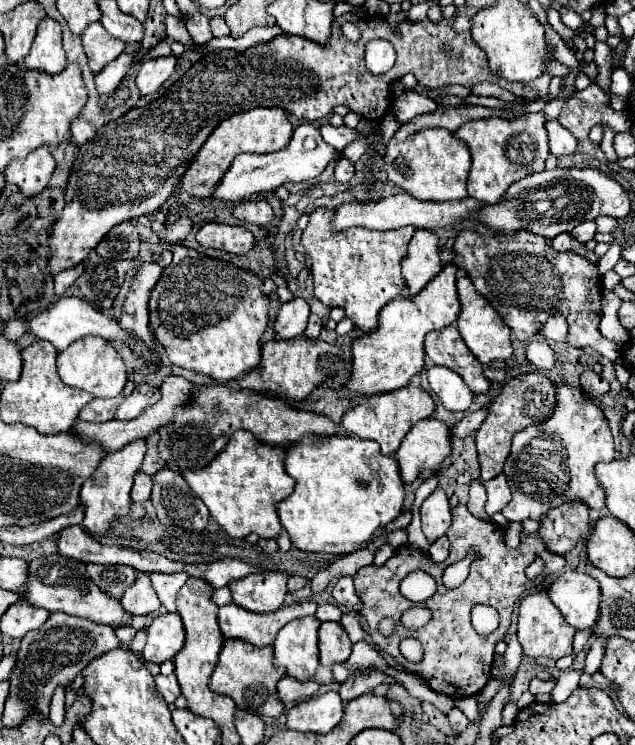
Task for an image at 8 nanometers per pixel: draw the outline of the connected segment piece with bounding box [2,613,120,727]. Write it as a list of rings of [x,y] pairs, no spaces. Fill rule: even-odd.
[[[50,613],[46,623],[20,641],[20,649],[16,655],[16,665],[24,665],[24,677],[10,679],[10,695],[6,701],[2,723],[4,727],[16,727],[26,721],[32,713],[40,719],[48,719],[50,699],[58,685],[66,687],[74,681],[74,677],[92,661],[94,657],[120,647],[118,637],[112,627],[100,627],[98,635],[84,635],[84,619],[70,617],[64,613]],[[28,681],[30,681],[30,701],[28,701]]]

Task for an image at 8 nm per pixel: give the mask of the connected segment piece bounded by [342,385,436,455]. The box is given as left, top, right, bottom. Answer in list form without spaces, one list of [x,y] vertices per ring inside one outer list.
[[[406,385],[406,387],[400,387],[400,389],[388,391],[388,393],[366,397],[362,403],[354,405],[342,417],[342,427],[350,435],[378,441],[378,445],[380,445],[384,455],[394,455],[396,449],[400,447],[402,439],[406,437],[406,433],[412,429],[412,425],[416,425],[422,419],[432,417],[434,409],[436,407],[434,407],[434,399],[430,397],[430,393],[426,393],[422,387]]]

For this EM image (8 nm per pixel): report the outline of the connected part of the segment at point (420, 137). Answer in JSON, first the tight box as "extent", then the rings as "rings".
{"extent":[384,127,472,201],"rings":[[[428,127],[416,131],[404,141],[392,137],[386,145],[384,155],[384,171],[388,179],[400,185],[406,193],[422,201],[452,201],[466,199],[466,181],[468,169],[472,167],[472,155],[464,141],[456,141],[456,137],[444,127]]]}

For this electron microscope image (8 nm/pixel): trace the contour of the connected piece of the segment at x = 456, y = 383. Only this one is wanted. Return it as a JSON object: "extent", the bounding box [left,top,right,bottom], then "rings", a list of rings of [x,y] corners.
{"extent":[428,365,474,413],"rings":[[[430,365],[428,381],[430,381],[432,391],[440,397],[440,401],[444,403],[444,407],[448,411],[454,411],[454,413],[468,411],[474,395],[468,389],[468,385],[464,385],[464,381],[460,381],[460,377],[456,377],[456,373],[452,373],[452,369],[444,369],[440,365]]]}

